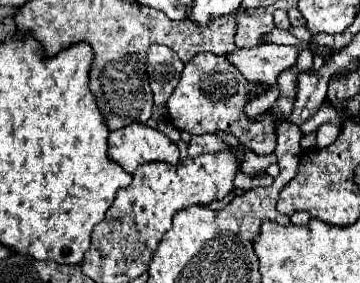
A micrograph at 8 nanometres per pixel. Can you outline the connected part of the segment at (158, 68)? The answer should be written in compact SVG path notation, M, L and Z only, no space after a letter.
M149 46L147 52L147 76L149 86L153 90L155 104L165 104L171 96L173 88L179 82L179 76L183 72L183 62L179 56L165 46Z

